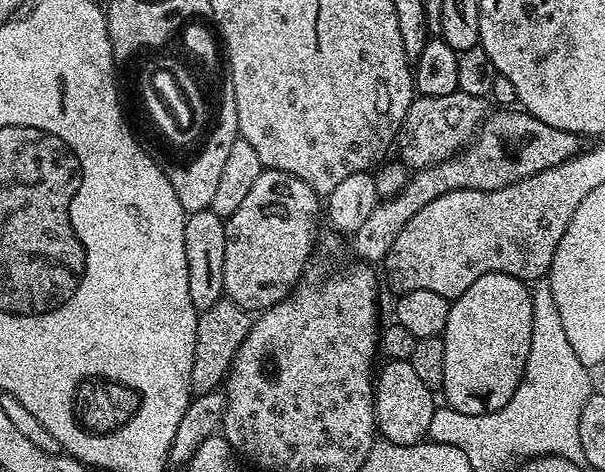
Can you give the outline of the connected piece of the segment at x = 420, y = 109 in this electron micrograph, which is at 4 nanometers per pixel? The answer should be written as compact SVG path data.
M458 90L442 97L416 96L394 143L398 160L414 171L450 159L473 139L489 113L487 106L486 100Z

